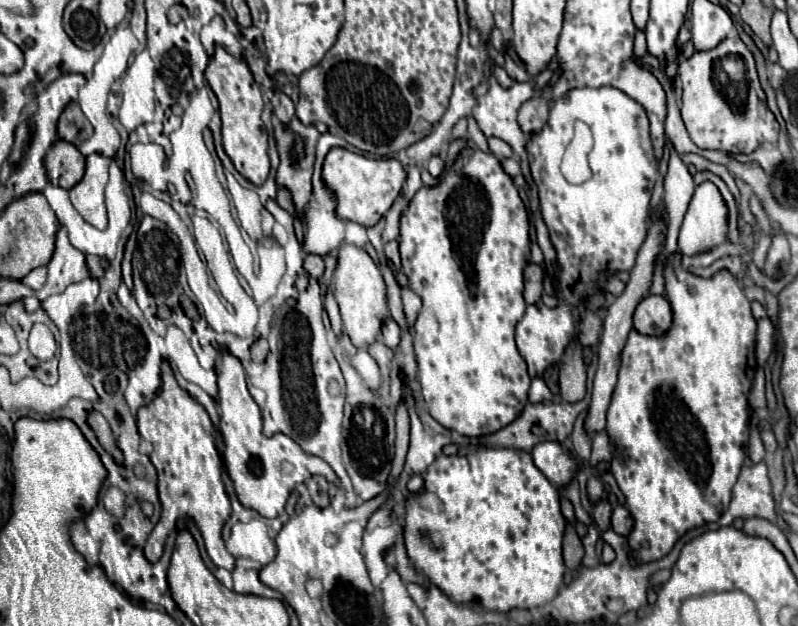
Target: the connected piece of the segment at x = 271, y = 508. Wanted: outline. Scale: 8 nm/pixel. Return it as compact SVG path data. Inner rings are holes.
M221 349L221 357L217 363L217 407L219 407L219 431L223 435L225 451L223 461L227 473L235 485L237 497L243 505L257 511L263 517L277 517L283 513L289 493L297 483L305 481L305 475L322 475L329 482L337 483L339 479L323 459L317 459L305 453L291 437L275 435L265 437L261 433L261 413L257 403L247 391L245 369L241 361L231 355L227 349Z

